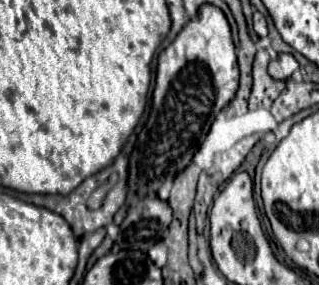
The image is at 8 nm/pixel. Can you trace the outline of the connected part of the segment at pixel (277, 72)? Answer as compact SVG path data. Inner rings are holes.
M281 52L275 60L269 62L269 74L277 80L287 80L297 68L299 68L297 60L291 54L285 54L285 52Z

